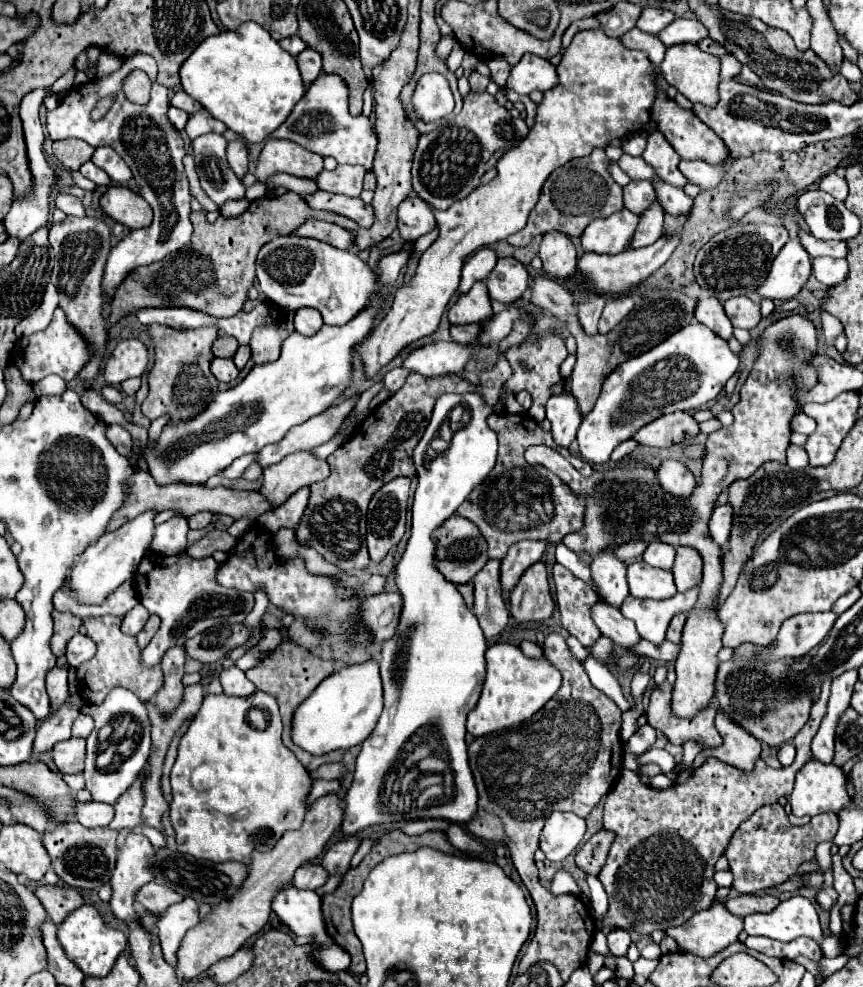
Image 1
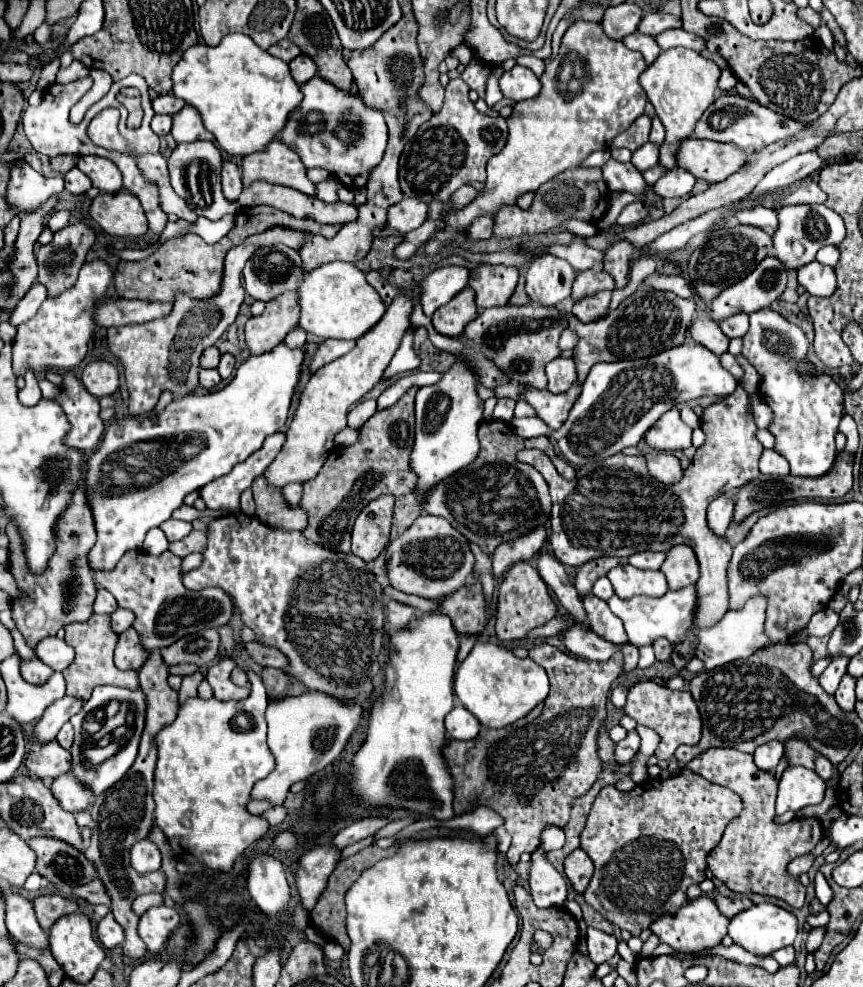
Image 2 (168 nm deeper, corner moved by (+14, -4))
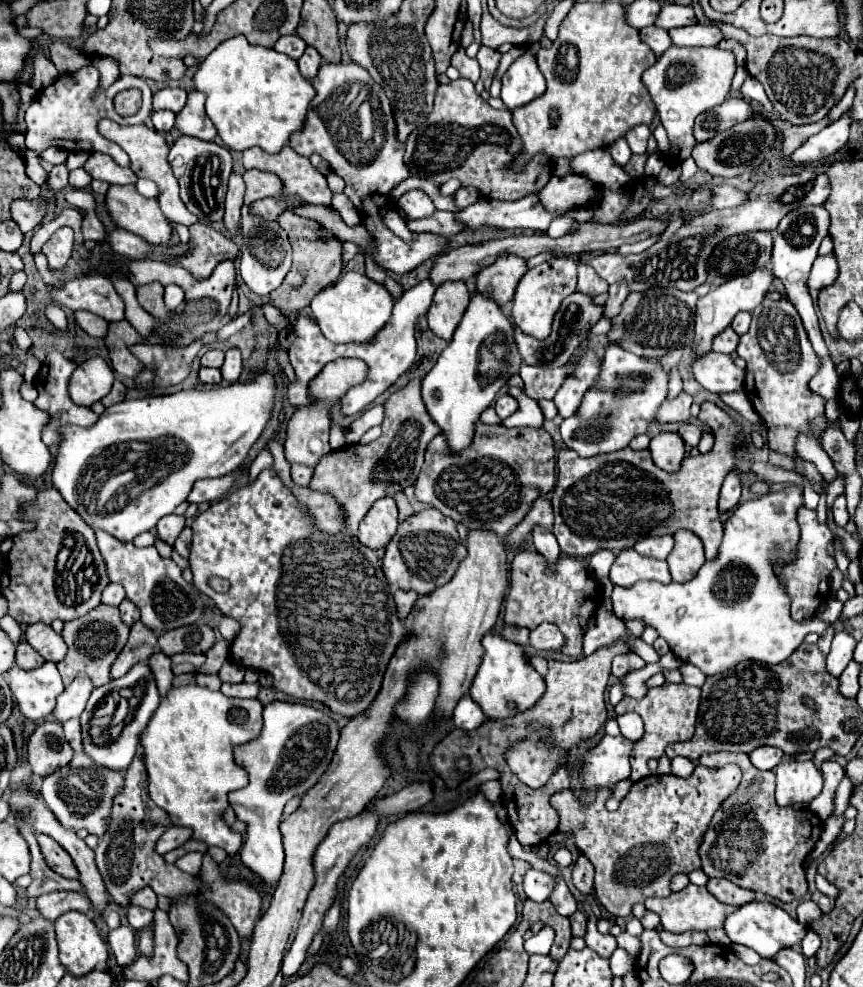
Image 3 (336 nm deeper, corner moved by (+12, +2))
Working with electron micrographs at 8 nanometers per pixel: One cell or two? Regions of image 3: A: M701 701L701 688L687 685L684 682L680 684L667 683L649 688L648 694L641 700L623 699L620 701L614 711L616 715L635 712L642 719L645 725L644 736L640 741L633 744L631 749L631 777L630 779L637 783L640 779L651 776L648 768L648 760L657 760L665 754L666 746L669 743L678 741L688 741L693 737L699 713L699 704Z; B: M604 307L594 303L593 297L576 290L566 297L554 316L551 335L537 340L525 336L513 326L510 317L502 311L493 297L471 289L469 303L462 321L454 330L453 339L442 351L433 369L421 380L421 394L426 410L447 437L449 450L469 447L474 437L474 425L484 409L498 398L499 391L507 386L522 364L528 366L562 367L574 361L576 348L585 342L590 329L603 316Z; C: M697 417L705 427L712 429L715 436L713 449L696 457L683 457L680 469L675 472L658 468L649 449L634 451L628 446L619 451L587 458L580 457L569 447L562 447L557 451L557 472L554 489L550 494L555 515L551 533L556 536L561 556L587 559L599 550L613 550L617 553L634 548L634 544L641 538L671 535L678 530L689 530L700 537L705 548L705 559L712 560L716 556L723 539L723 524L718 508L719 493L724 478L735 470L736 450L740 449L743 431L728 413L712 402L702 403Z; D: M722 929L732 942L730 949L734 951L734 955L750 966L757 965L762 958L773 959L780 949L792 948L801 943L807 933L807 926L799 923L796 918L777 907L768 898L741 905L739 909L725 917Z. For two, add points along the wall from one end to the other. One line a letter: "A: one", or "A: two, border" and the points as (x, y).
A: one
B: two, border (515, 328), (514, 340), (523, 363)
C: one
D: two, border (732, 943), (736, 942), (748, 946), (762, 957)

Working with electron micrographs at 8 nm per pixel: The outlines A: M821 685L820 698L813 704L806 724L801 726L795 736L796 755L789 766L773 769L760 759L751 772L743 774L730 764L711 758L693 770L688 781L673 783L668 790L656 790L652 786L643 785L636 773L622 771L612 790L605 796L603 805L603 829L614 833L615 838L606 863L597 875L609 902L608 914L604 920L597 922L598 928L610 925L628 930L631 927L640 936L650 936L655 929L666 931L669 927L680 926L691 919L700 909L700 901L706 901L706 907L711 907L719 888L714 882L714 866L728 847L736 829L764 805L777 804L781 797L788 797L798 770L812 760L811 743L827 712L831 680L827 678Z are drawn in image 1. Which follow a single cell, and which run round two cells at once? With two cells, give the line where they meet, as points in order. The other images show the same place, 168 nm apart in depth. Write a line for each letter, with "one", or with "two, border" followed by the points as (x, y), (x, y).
A: one

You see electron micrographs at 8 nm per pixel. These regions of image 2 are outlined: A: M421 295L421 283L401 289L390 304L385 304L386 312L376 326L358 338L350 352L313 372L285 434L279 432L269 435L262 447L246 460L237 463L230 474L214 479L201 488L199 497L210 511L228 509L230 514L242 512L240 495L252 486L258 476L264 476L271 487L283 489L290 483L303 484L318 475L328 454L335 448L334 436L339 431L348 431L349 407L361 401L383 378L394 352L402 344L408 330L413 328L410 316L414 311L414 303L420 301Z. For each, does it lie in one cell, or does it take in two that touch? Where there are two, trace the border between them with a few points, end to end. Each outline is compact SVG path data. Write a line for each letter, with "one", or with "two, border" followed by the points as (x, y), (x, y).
A: two, border (285, 434), (283, 445), (273, 461), (262, 473), (263, 475)

